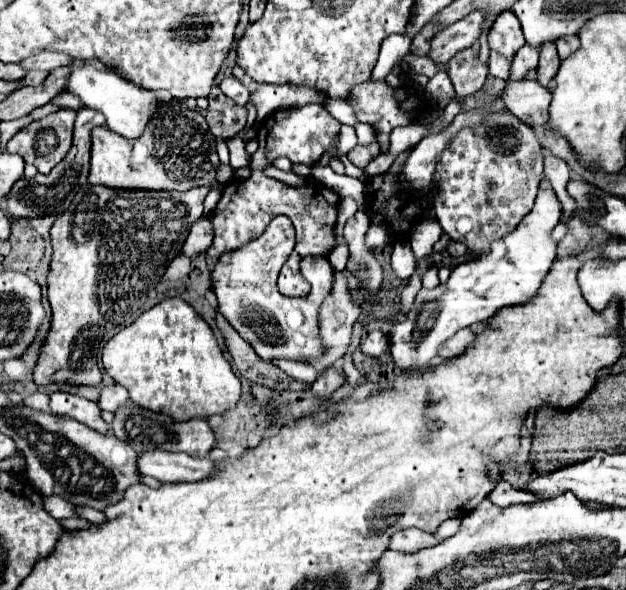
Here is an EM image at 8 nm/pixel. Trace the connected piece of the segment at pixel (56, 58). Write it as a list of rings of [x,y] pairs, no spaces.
[[[40,52],[30,58],[26,58],[20,66],[26,70],[46,70],[52,72],[60,66],[70,66],[74,62],[72,56],[66,56],[64,52]]]

